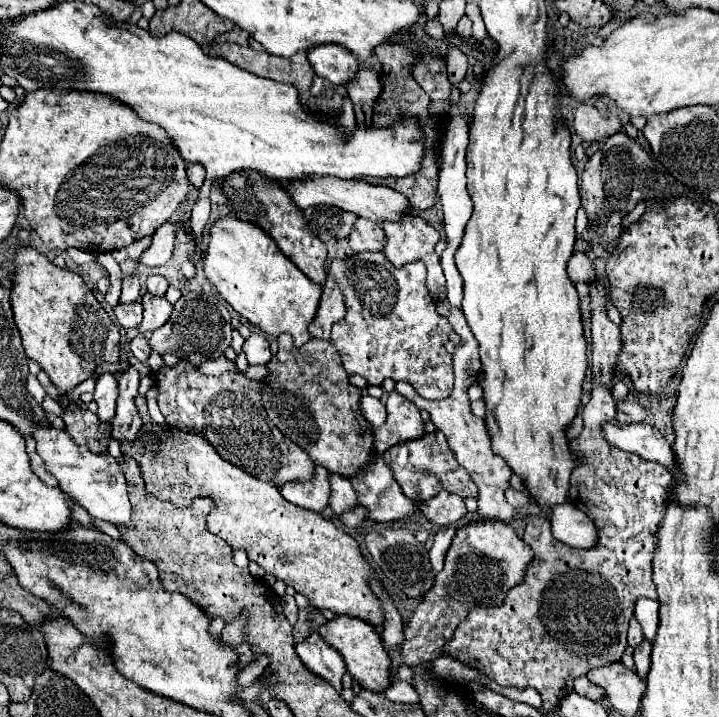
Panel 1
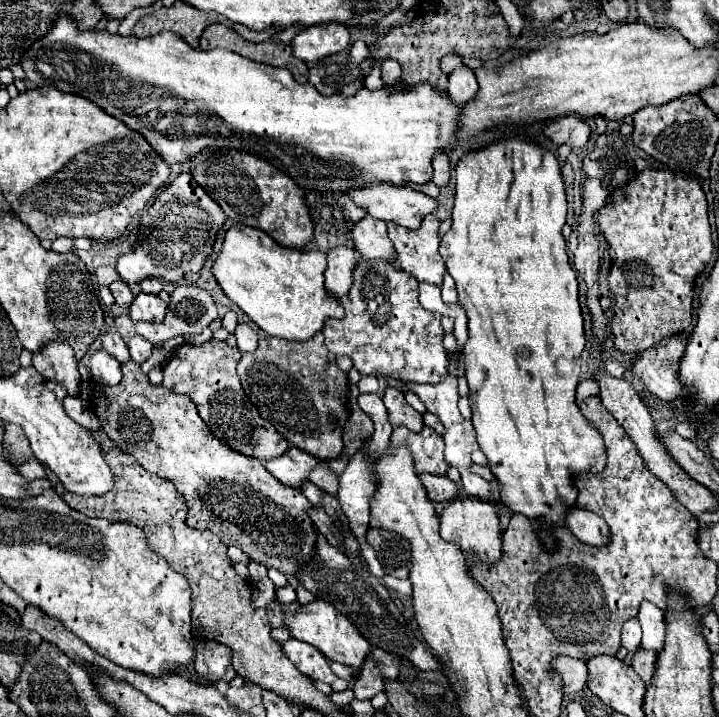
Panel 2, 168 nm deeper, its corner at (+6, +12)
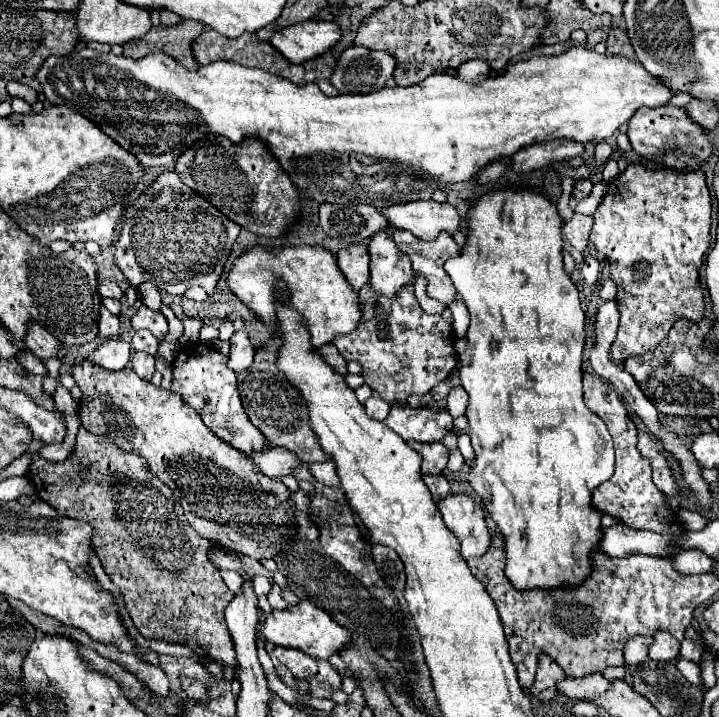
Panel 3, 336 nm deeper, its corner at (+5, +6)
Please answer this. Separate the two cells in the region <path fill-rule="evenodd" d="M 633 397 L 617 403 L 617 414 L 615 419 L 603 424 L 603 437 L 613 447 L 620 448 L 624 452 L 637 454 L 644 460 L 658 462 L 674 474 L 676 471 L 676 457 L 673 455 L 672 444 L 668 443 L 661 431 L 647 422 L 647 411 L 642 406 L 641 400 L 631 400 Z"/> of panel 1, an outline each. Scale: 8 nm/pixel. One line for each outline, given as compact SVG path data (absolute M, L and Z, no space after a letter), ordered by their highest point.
M633 397L622 400L617 403L617 414L614 420L621 424L634 424L647 422L647 411L642 406L641 400L631 400Z
M609 420L603 424L603 437L613 447L624 452L637 454L644 460L658 462L674 474L676 457L672 444L668 443L661 431L649 422L621 424L618 420Z

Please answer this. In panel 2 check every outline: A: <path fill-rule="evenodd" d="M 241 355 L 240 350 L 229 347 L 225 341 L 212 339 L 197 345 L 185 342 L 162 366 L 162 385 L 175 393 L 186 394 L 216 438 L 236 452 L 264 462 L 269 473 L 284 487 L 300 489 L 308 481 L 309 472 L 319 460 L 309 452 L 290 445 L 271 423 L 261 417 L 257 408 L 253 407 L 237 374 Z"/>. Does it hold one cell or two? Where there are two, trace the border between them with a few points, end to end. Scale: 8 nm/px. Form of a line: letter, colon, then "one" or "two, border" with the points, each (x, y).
A: two, border (289, 444), (281, 455), (264, 462)

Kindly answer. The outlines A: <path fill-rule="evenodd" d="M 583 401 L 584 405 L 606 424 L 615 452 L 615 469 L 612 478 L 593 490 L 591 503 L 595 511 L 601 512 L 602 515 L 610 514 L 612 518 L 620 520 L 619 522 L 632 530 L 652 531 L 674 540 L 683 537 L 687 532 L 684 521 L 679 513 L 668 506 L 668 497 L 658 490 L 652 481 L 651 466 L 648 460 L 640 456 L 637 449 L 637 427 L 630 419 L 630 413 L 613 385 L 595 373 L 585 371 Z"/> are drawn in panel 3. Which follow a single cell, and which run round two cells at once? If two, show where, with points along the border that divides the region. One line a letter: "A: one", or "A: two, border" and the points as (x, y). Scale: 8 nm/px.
A: one

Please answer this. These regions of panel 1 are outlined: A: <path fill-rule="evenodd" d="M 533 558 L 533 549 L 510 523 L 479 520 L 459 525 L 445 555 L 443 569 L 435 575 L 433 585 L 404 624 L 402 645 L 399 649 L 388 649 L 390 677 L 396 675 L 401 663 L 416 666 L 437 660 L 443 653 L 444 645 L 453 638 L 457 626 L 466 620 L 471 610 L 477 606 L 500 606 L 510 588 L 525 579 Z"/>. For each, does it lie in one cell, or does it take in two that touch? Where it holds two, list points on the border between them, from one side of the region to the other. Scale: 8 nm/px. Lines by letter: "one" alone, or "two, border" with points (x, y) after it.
A: one

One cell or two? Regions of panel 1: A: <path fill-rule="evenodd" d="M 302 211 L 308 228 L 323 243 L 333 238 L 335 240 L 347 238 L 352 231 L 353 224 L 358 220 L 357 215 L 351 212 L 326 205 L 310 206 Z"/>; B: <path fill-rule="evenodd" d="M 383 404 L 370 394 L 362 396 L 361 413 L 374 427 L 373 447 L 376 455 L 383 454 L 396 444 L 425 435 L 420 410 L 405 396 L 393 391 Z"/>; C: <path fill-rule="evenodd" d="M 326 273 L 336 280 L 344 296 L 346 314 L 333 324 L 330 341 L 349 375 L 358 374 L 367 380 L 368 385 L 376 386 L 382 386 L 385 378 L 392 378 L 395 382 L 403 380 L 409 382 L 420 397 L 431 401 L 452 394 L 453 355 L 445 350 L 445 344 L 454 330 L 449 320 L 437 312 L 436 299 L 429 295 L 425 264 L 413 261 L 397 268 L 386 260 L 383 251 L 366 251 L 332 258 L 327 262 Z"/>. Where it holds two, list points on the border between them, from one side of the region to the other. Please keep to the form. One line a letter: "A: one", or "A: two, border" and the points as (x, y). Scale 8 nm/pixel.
A: one
B: two, border (386, 404), (384, 422), (374, 428)
C: one

